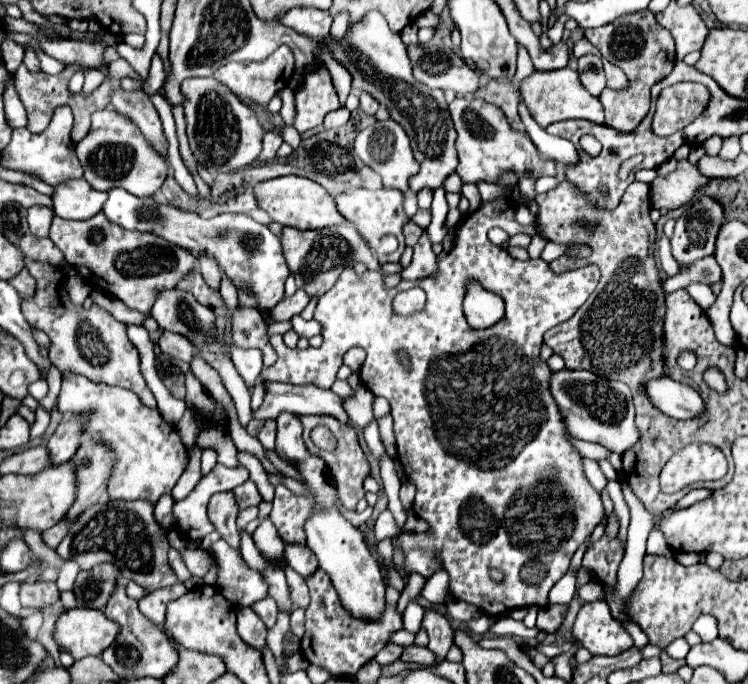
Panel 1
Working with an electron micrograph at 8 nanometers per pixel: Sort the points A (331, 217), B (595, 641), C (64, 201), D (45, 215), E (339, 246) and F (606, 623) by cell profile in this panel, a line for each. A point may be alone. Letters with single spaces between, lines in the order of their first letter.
A
B F
C
D
E

